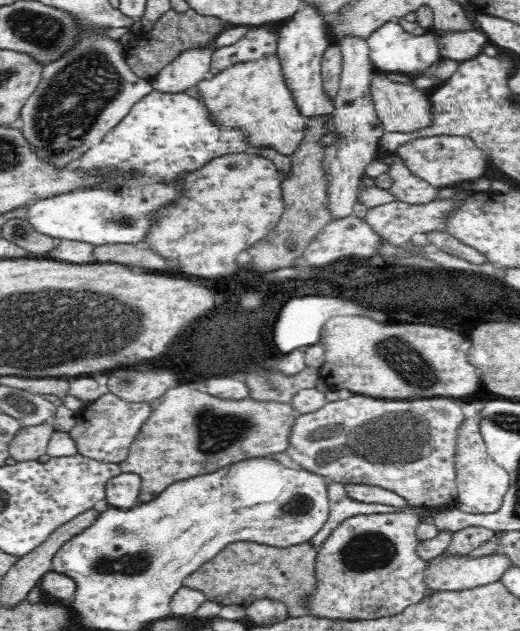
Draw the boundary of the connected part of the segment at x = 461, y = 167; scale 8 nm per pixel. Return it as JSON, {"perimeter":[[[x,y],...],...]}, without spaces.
{"perimeter":[[[465,135],[421,136],[396,149],[408,169],[429,184],[441,187],[454,187],[459,182],[469,182],[481,178],[487,170],[487,159],[473,139]]]}

